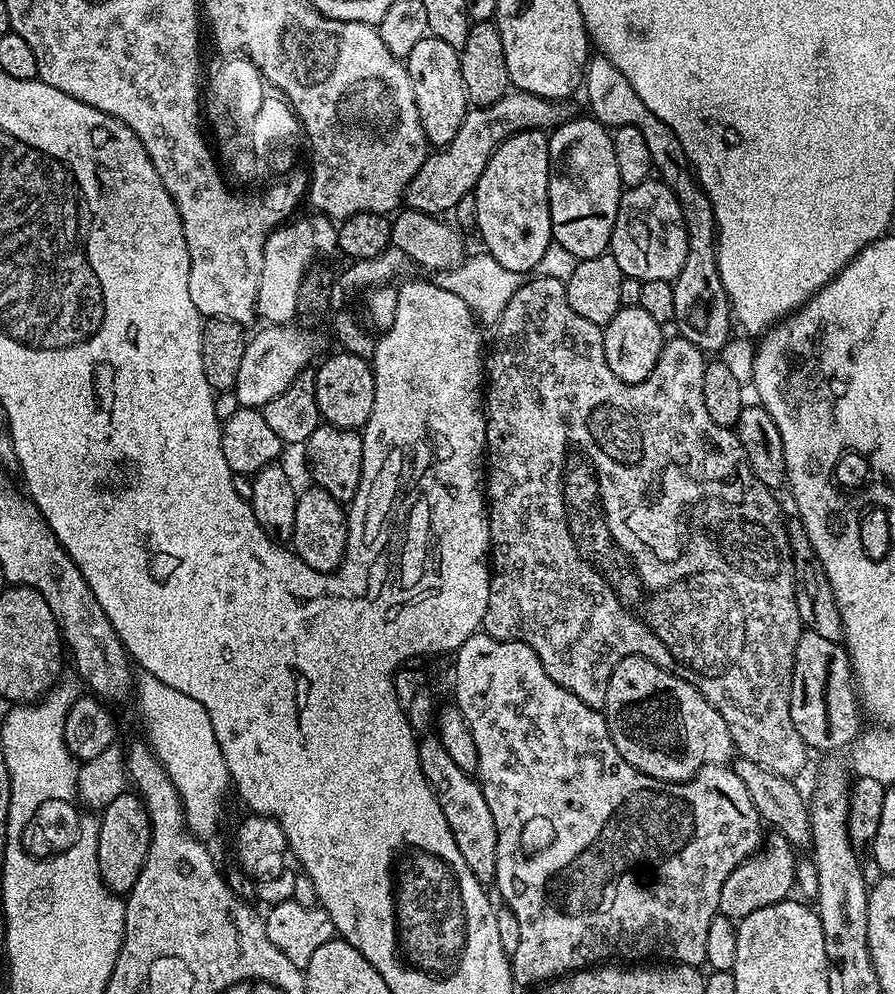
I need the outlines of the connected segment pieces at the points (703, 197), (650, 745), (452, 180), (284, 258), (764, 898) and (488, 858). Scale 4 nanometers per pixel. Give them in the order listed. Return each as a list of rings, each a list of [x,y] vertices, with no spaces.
[[[592,54],[588,57],[588,67],[584,70],[584,83],[582,85],[583,95],[588,95],[588,108],[591,115],[609,130],[615,130],[622,126],[634,126],[634,130],[642,133],[642,138],[646,138],[646,146],[650,150],[650,158],[655,175],[663,180],[664,185],[672,191],[678,198],[680,209],[682,210],[682,218],[686,226],[686,234],[688,235],[688,253],[686,254],[686,262],[682,266],[682,270],[676,275],[676,279],[672,281],[672,289],[674,290],[674,321],[680,331],[679,339],[686,342],[694,342],[694,346],[698,346],[701,352],[705,354],[720,354],[724,347],[728,344],[728,339],[732,336],[732,328],[734,329],[734,317],[732,315],[732,306],[728,303],[728,295],[722,286],[722,278],[718,270],[718,262],[716,261],[716,219],[714,218],[714,206],[708,200],[708,195],[701,188],[696,180],[696,174],[692,170],[692,164],[686,158],[686,150],[682,150],[682,142],[678,142],[678,134],[674,134],[674,130],[666,122],[662,122],[662,118],[658,118],[653,112],[647,108],[646,102],[642,102],[642,98],[638,98],[634,86],[630,86],[630,82],[626,79],[626,74],[622,74],[622,70],[618,70],[618,66],[614,66],[614,62],[610,62],[610,58],[603,54]]]
[[[646,657],[622,658],[614,666],[602,711],[618,754],[655,780],[684,783],[706,766],[727,765],[733,759],[730,730],[722,714],[693,684]]]
[[[512,90],[509,91],[507,96],[503,96],[501,100],[485,108],[469,107],[468,113],[464,115],[462,126],[458,126],[458,134],[454,134],[454,138],[449,144],[435,149],[424,159],[418,174],[414,174],[414,178],[408,183],[407,190],[404,191],[403,203],[415,212],[425,212],[427,216],[439,217],[441,214],[444,214],[440,212],[451,213],[456,202],[461,201],[467,195],[475,193],[476,183],[482,174],[482,170],[486,170],[494,150],[502,141],[510,138],[515,132],[555,130],[559,128],[567,120],[573,119],[574,112],[572,112],[570,105],[571,103],[563,100],[547,100],[546,98],[538,98],[529,92]]]
[[[311,214],[285,222],[268,235],[262,252],[262,278],[258,278],[258,298],[256,316],[264,319],[268,326],[288,326],[297,319],[296,305],[299,286],[309,275],[315,260],[323,256],[337,255],[338,228],[329,217],[323,214]]]
[[[772,834],[769,840],[767,837],[756,855],[743,860],[732,871],[730,878],[722,882],[722,894],[718,894],[719,915],[739,922],[754,914],[754,910],[762,910],[762,906],[774,906],[789,899],[796,883],[796,862],[794,849],[784,836]]]
[[[429,734],[425,740],[423,737],[419,741],[419,745],[422,774],[438,806],[442,806],[442,814],[446,814],[446,826],[450,826],[450,834],[454,834],[454,842],[462,858],[466,858],[466,866],[470,866],[474,878],[480,880],[482,885],[491,885],[496,878],[498,834],[494,826],[494,814],[490,814],[490,806],[486,806],[479,783],[469,773],[458,770],[450,754],[446,754],[439,736]]]

